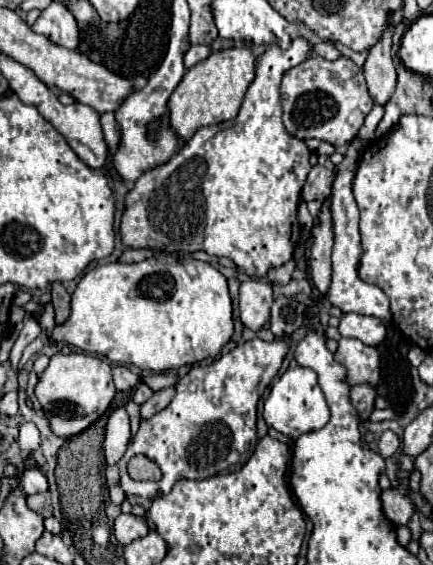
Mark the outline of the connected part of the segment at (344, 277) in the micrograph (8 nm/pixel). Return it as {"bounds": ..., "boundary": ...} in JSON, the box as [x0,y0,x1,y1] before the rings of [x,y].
{"bounds":[328,105,392,315],"boundary":[[[374,105],[374,109],[366,115],[366,121],[362,125],[362,129],[358,131],[356,139],[350,143],[344,161],[338,165],[338,177],[334,179],[332,185],[332,217],[334,217],[334,251],[332,251],[332,287],[328,293],[328,301],[336,307],[342,309],[342,313],[358,313],[358,315],[392,315],[390,313],[390,303],[386,293],[372,283],[366,283],[358,277],[358,263],[360,263],[360,255],[362,255],[362,247],[360,247],[360,231],[358,231],[358,205],[354,201],[352,195],[352,179],[354,173],[358,169],[358,157],[360,157],[360,149],[366,141],[370,141],[374,137],[374,129],[380,123],[384,115],[384,107],[382,105]]]}

